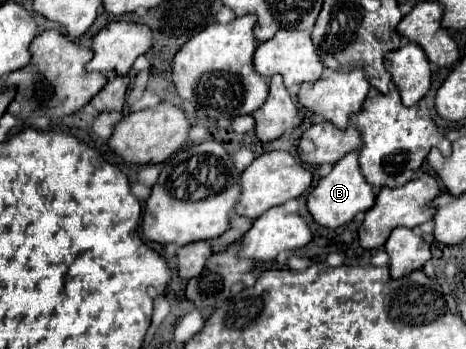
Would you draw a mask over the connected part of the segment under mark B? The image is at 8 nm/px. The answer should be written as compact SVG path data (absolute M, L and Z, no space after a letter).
M349 152L311 190L311 194L307 196L307 210L311 212L311 216L317 224L327 226L327 228L339 228L339 226L351 222L357 212L367 212L373 206L373 202L375 202L375 194L359 170L357 154Z

